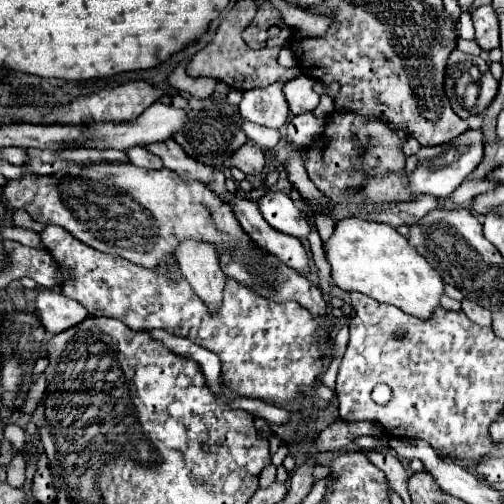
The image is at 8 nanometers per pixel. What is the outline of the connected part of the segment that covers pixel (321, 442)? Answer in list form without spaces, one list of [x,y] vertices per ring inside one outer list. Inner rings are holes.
[[[346,421],[330,423],[318,435],[318,451],[340,451],[340,449],[344,449],[352,441],[348,435],[350,435],[350,425]]]

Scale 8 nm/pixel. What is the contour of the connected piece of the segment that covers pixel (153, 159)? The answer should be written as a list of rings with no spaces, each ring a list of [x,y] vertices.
[[[134,147],[134,149],[128,149],[128,159],[138,165],[138,167],[150,167],[150,169],[160,169],[162,167],[162,159],[152,155],[148,149],[144,147]]]

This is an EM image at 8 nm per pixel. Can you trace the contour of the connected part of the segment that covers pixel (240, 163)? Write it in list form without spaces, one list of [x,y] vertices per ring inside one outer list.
[[[248,141],[246,145],[242,145],[242,149],[238,149],[238,153],[230,155],[224,165],[226,167],[238,167],[240,171],[244,171],[246,175],[256,175],[256,173],[262,173],[264,169],[264,151],[260,145]]]

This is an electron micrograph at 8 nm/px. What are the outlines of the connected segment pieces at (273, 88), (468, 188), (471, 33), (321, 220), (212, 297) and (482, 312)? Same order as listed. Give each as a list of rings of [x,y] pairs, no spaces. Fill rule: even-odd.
[[[280,79],[268,87],[244,91],[242,101],[238,105],[240,115],[258,125],[280,129],[290,113],[282,92],[282,87],[287,81],[288,79]]]
[[[480,179],[480,181],[464,181],[454,193],[452,193],[452,201],[456,205],[468,205],[476,195],[482,195],[486,191],[494,191],[498,185],[498,181],[494,179]]]
[[[462,12],[457,25],[458,35],[462,39],[475,38],[475,29],[469,12]]]
[[[316,215],[316,229],[318,229],[318,233],[320,233],[320,239],[322,241],[328,241],[330,237],[332,237],[332,229],[334,229],[334,221],[330,219],[330,217],[326,217],[326,215]]]
[[[186,239],[178,243],[174,255],[182,275],[190,281],[194,293],[198,293],[198,297],[206,301],[210,309],[214,309],[222,301],[224,283],[218,253],[214,253],[212,245],[208,243]]]
[[[464,299],[464,301],[462,301],[462,311],[466,313],[466,317],[468,317],[470,321],[474,321],[474,323],[478,323],[478,325],[482,325],[482,327],[490,327],[490,325],[492,325],[492,313],[490,313],[488,309],[476,305],[474,301]]]

